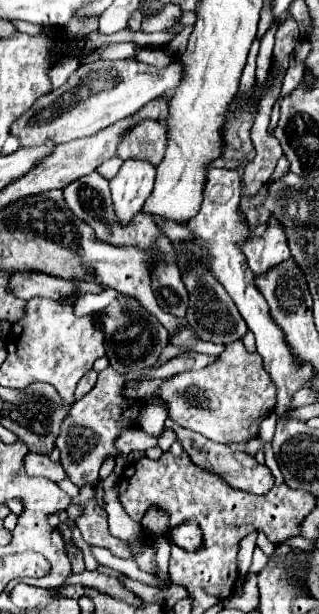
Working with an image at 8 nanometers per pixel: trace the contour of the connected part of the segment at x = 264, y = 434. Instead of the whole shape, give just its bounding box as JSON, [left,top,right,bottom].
[259,414,277,442]

